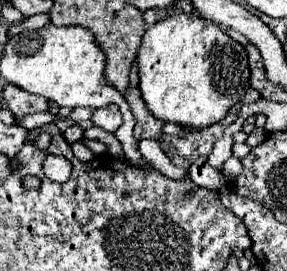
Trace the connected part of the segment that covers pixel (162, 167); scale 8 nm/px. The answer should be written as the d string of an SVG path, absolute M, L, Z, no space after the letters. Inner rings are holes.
M142 139L139 141L138 150L146 162L165 176L174 180L181 180L188 176L186 169L170 163L170 159L163 153L156 140Z

